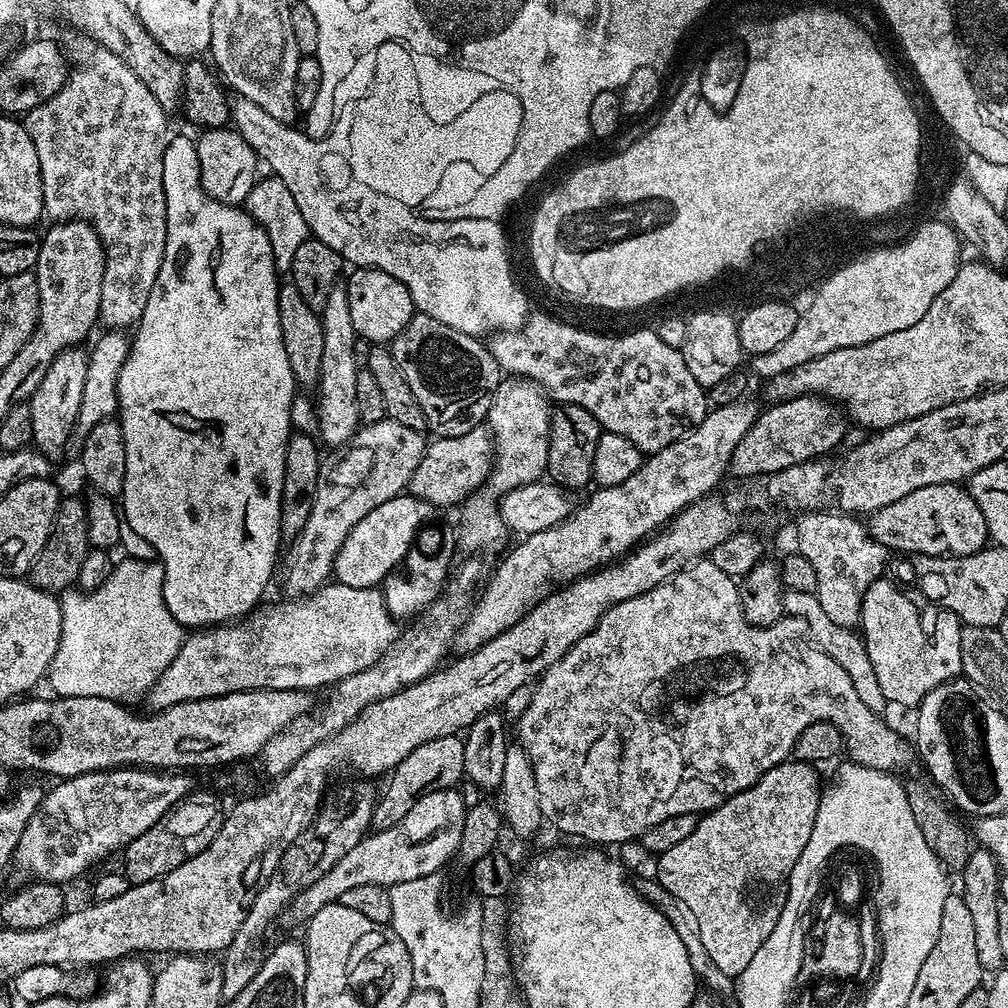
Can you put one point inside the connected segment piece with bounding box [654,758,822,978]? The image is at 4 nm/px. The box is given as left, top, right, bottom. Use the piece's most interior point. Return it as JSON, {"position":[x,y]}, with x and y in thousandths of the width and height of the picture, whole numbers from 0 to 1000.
{"position":[727,862]}

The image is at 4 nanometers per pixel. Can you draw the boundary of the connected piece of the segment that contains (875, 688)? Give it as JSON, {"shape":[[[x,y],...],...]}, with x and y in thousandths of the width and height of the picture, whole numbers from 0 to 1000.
{"shape":[[[794,585],[787,587],[779,586],[777,588],[778,605],[785,614],[793,615],[800,624],[800,631],[805,638],[809,639],[812,645],[818,647],[839,669],[843,669],[843,677],[847,677],[847,685],[851,688],[851,692],[859,696],[859,700],[864,706],[876,707],[879,701],[879,695],[875,688],[875,681],[871,681],[871,672],[867,669],[867,661],[863,657],[863,649],[857,640],[857,632],[852,626],[831,621],[831,617],[824,615],[819,610],[819,605],[815,605],[815,597],[812,597],[809,587],[796,589]]]}

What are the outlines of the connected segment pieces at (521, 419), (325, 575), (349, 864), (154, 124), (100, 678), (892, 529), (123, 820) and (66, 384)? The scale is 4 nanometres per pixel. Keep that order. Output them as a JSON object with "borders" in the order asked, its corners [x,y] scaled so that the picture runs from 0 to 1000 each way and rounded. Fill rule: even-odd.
{"borders":[[[[504,373],[497,376],[494,387],[490,387],[490,395],[488,396],[488,402],[484,408],[484,415],[482,418],[482,424],[490,438],[490,459],[488,461],[488,468],[485,470],[484,475],[472,485],[471,488],[465,491],[464,495],[460,497],[458,501],[458,507],[460,507],[460,525],[455,525],[454,536],[457,541],[460,540],[464,544],[488,544],[491,540],[496,540],[500,536],[500,531],[505,531],[505,524],[500,521],[500,515],[496,512],[495,495],[497,492],[501,492],[506,486],[510,486],[514,482],[522,482],[523,480],[531,480],[537,475],[544,467],[544,428],[548,425],[548,411],[549,406],[546,402],[545,394],[542,392],[539,385],[534,384],[529,377],[524,377],[521,373]]],[[[382,415],[354,425],[353,430],[338,447],[342,448],[330,460],[322,459],[318,463],[315,482],[312,486],[312,502],[308,506],[308,514],[304,514],[304,522],[300,522],[300,526],[287,539],[290,540],[287,544],[285,541],[280,552],[282,583],[287,587],[285,589],[287,592],[308,591],[326,578],[333,563],[335,546],[339,546],[339,538],[343,538],[343,530],[347,530],[347,526],[355,522],[355,518],[359,518],[359,514],[363,514],[363,510],[367,510],[371,502],[379,502],[379,498],[398,491],[404,485],[415,458],[419,458],[421,453],[423,437],[417,432],[418,430],[412,425],[399,423],[399,419]]],[[[452,782],[423,786],[415,792],[415,796],[411,796],[411,800],[407,800],[407,808],[403,808],[399,815],[362,828],[361,832],[355,835],[355,839],[331,856],[329,862],[291,891],[289,897],[281,904],[281,912],[302,919],[308,911],[312,911],[312,907],[315,907],[315,903],[319,903],[319,899],[336,894],[337,889],[351,879],[388,879],[395,875],[407,875],[411,871],[434,868],[438,864],[437,860],[447,849],[449,852],[454,845],[451,836],[444,837],[444,829],[448,835],[455,834],[454,819],[460,815],[462,797],[460,798],[454,787]]],[[[71,34],[62,40],[62,48],[66,59],[73,66],[67,72],[67,79],[46,101],[42,101],[34,109],[30,109],[23,116],[24,128],[30,133],[30,141],[34,141],[34,150],[38,152],[38,165],[42,169],[42,196],[47,217],[52,220],[64,218],[85,218],[97,232],[103,245],[103,275],[101,276],[101,298],[99,300],[98,320],[107,327],[125,327],[145,308],[145,296],[149,296],[149,288],[153,288],[153,280],[157,276],[157,264],[161,260],[161,252],[165,248],[165,188],[161,185],[161,157],[165,157],[165,145],[169,138],[167,131],[168,112],[157,103],[157,98],[149,93],[141,77],[133,73],[125,62],[117,55],[111,54],[95,40],[84,34]]],[[[129,554],[119,557],[112,563],[109,573],[94,583],[91,587],[83,587],[81,585],[66,586],[61,592],[60,604],[62,605],[62,627],[59,631],[58,645],[55,646],[55,652],[51,654],[51,660],[48,662],[47,676],[50,677],[57,691],[101,691],[106,694],[116,696],[125,696],[127,692],[139,691],[144,689],[148,683],[151,683],[153,677],[158,673],[169,661],[169,657],[176,651],[176,646],[179,644],[183,636],[183,624],[169,609],[168,603],[164,599],[163,591],[163,563],[158,557],[152,556],[137,556]]],[[[952,480],[915,482],[883,502],[875,502],[860,513],[863,531],[882,549],[901,548],[905,552],[964,552],[981,539],[978,514],[970,506],[970,498]]],[[[124,760],[122,762],[109,762],[101,766],[86,766],[80,770],[68,770],[66,773],[61,773],[52,784],[51,782],[45,787],[43,796],[39,798],[38,804],[34,811],[30,812],[30,815],[26,817],[26,821],[19,831],[18,839],[13,847],[13,854],[16,859],[20,859],[26,866],[30,867],[31,872],[40,874],[41,876],[50,876],[64,878],[65,873],[71,873],[74,869],[79,869],[94,853],[99,853],[102,849],[107,849],[110,845],[118,846],[127,840],[128,835],[133,831],[137,831],[141,827],[145,827],[145,823],[149,823],[149,819],[153,819],[153,815],[157,815],[166,806],[173,801],[178,794],[182,794],[188,786],[191,785],[192,778],[187,768],[164,768],[159,764],[148,764],[138,760]]],[[[72,343],[59,349],[50,359],[50,365],[38,379],[38,387],[26,400],[30,403],[30,423],[32,424],[32,440],[35,447],[49,454],[57,454],[67,440],[67,429],[75,424],[75,416],[81,403],[85,387],[85,367],[87,366],[86,348],[82,344]]]]}

